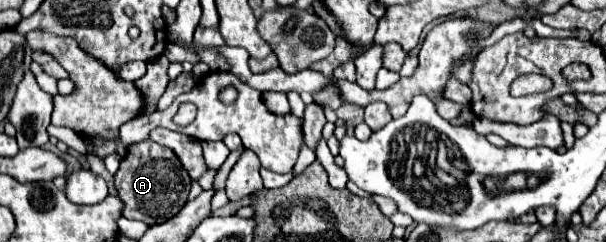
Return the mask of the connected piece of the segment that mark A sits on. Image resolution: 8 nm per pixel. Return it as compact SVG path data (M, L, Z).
M143 141L129 147L127 155L119 165L119 171L115 173L115 187L119 199L123 201L123 217L155 225L171 219L187 203L191 179L187 171L179 165L175 153L171 153L171 149L161 147L155 141Z

